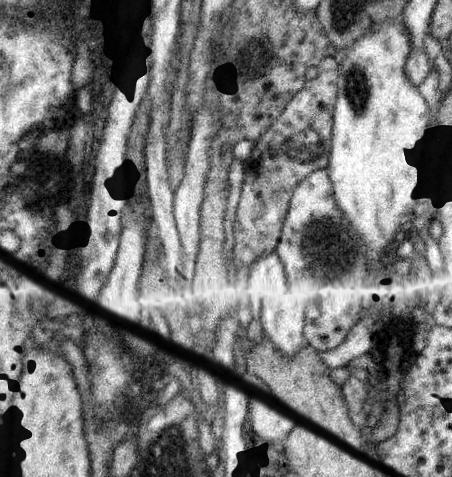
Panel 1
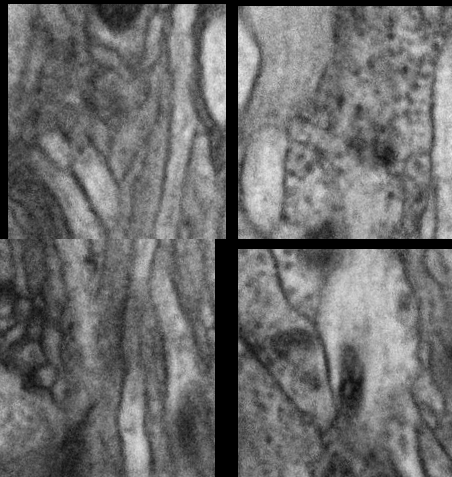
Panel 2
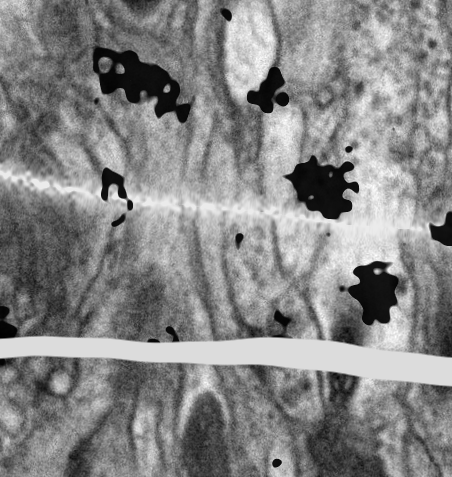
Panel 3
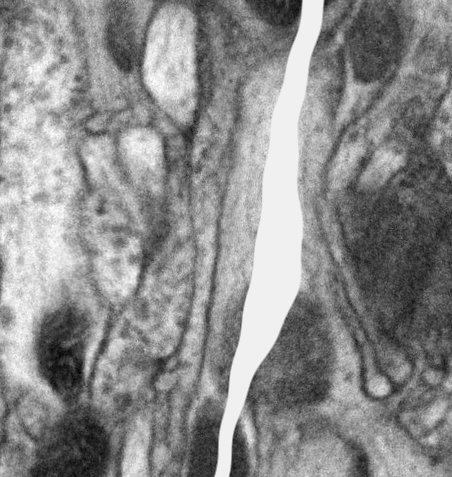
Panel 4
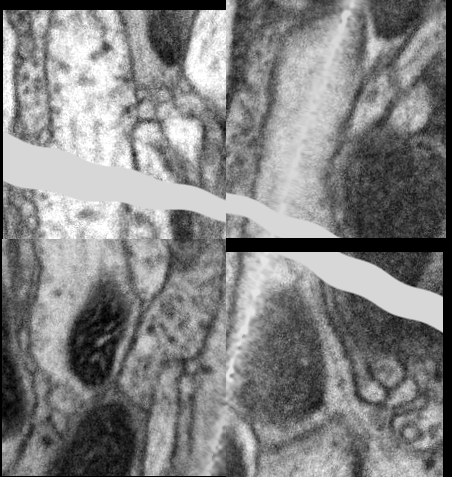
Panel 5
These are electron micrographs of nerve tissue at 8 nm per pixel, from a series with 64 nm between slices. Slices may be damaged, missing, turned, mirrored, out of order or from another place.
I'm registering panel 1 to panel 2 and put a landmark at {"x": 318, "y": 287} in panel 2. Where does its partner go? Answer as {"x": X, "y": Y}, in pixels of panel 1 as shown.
{"x": 324, "y": 205}

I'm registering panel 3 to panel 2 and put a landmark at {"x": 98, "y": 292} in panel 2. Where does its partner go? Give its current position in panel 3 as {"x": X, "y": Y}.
{"x": 118, "y": 281}

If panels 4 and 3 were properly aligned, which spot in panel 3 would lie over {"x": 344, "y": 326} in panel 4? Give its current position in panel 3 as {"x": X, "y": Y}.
{"x": 101, "y": 300}

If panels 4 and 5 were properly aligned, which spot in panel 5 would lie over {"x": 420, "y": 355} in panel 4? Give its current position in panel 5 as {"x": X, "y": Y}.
{"x": 411, "y": 359}

